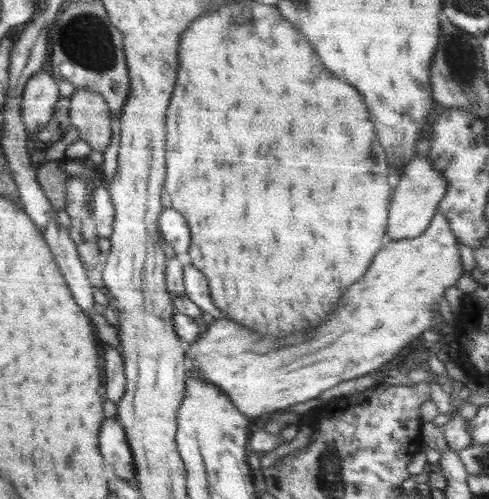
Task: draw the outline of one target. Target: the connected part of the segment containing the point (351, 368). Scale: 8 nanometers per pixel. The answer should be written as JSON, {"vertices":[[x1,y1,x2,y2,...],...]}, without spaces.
{"vertices":[[437,212,421,235,411,239,387,241,375,254,368,270,343,292,339,305,333,311,335,315,329,315,327,323,323,323,319,329,313,329,307,337,287,337,285,345,277,345,275,341,265,341,263,335,251,333,249,329,230,319,219,318,207,326,200,337,197,337,197,341,186,346,188,367,198,369,202,377,206,377,209,383,228,395,235,407,247,417,258,418,264,413,286,409,318,397,341,381,390,368,393,359,406,352,411,342,417,342,423,331,432,329,435,324,434,309,444,296,445,289,453,287,462,272,458,241,451,231,447,217]]}

